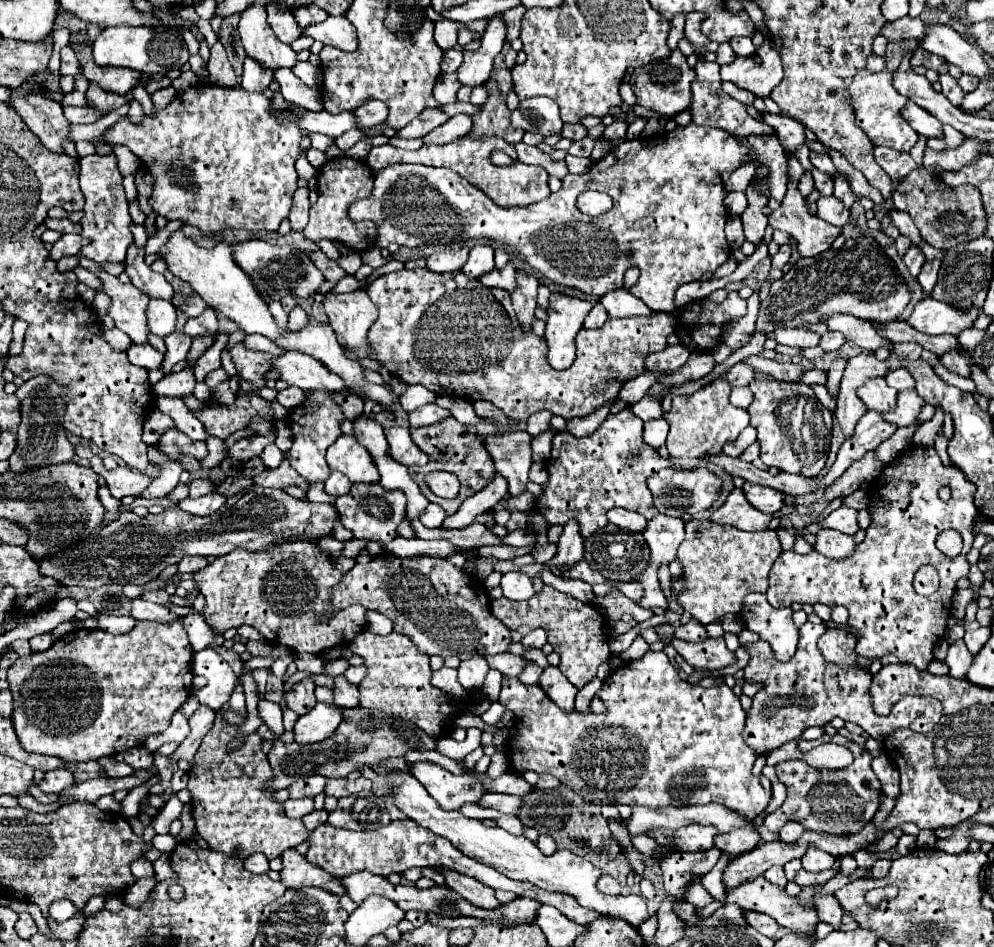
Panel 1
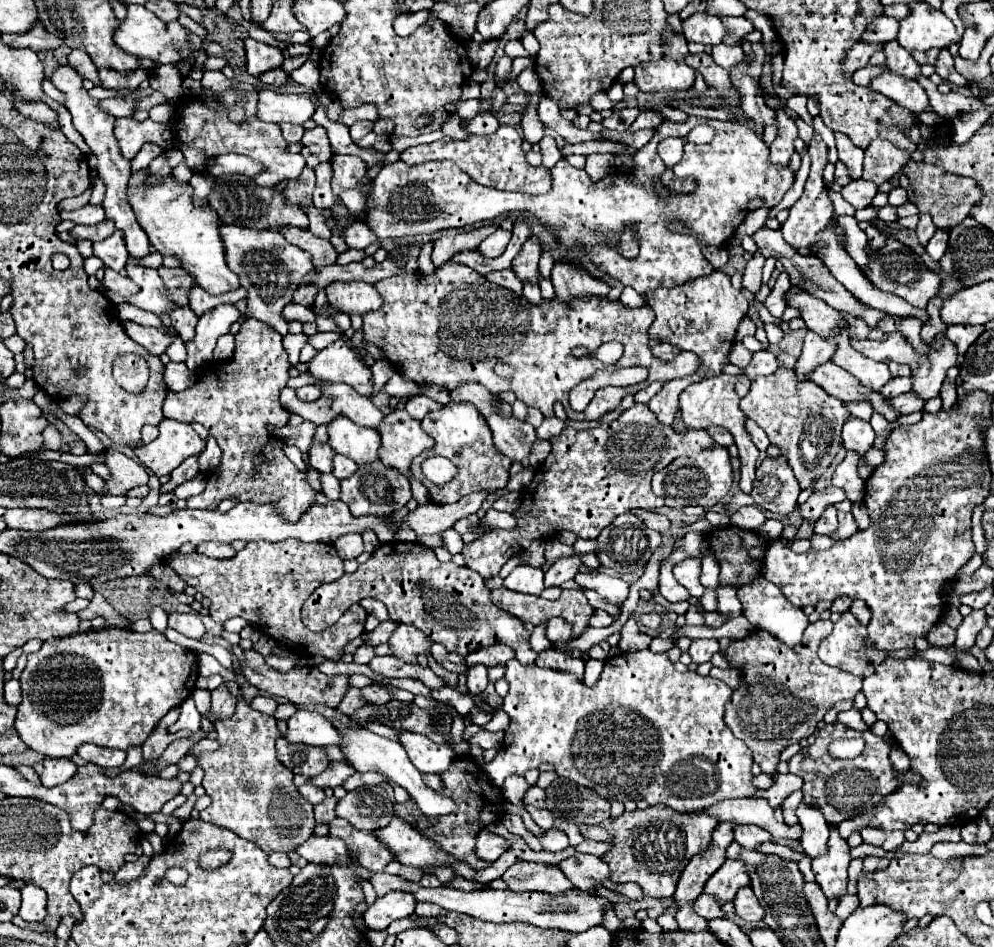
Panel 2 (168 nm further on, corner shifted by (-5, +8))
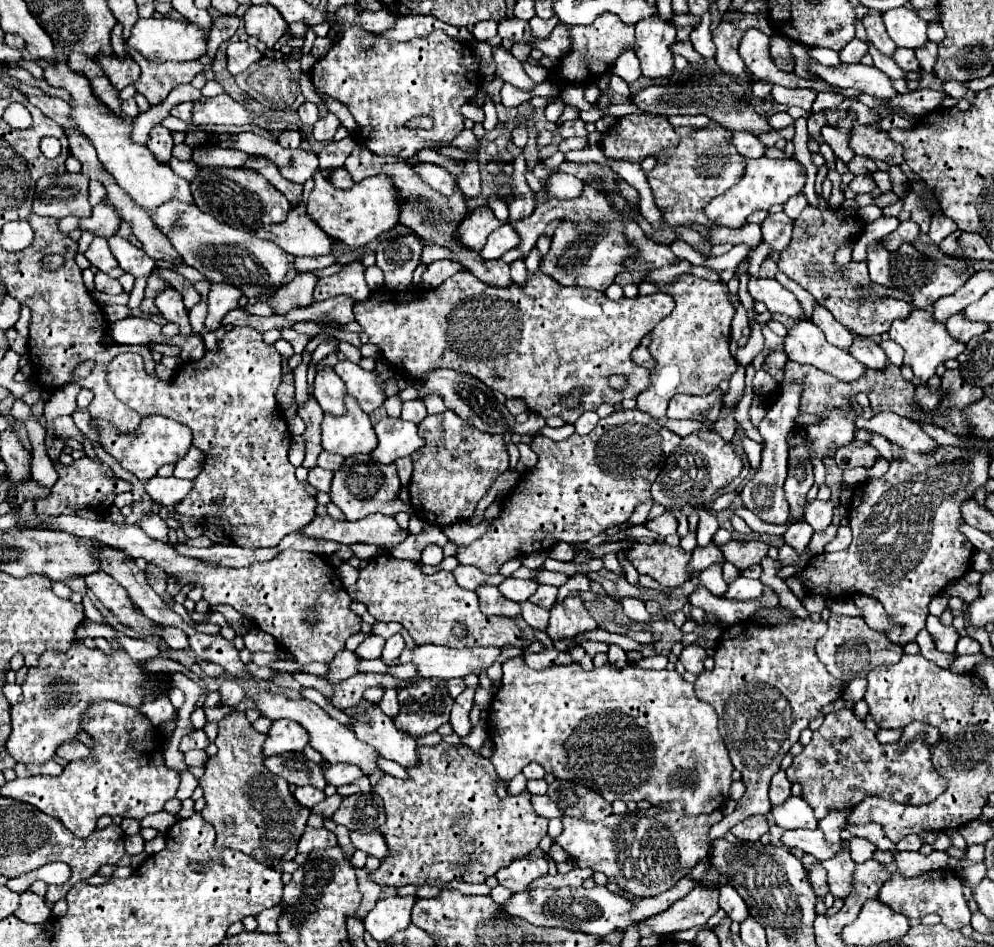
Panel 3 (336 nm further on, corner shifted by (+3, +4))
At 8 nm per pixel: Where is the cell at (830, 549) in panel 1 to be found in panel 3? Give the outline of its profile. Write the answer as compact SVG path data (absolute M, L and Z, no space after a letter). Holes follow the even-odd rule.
M811 501L805 505L805 521L815 531L825 531L833 519L833 503L831 501Z

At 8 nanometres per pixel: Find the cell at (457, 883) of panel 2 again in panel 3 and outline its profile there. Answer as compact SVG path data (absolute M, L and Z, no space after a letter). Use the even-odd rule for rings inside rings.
M498 885L491 890L491 893L489 896L496 903L501 904L501 903L507 903L507 901L510 901L511 897L513 896L513 892L501 885Z

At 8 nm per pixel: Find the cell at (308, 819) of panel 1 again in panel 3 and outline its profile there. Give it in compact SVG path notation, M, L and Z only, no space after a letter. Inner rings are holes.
M333 795L333 797L327 797L327 799L323 799L317 807L313 807L311 811L315 813L315 815L321 815L321 817L331 817L337 809L339 809L339 805L341 805L341 795Z

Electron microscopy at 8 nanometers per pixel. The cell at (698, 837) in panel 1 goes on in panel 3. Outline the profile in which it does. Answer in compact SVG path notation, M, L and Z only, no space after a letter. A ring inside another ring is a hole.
M649 807L647 811L609 815L605 821L587 823L563 817L563 833L555 839L571 857L579 859L579 867L601 871L609 881L635 893L637 897L655 897L685 877L691 867L709 853L707 833L711 825L721 821L721 811L711 815L685 817L679 807Z

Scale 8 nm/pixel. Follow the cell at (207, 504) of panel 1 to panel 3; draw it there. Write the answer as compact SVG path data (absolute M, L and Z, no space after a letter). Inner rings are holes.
M241 325L227 331L223 341L219 341L219 351L205 351L203 359L183 363L171 381L161 381L151 377L143 369L143 357L137 353L119 353L107 365L107 383L115 397L127 407L137 411L141 417L165 415L173 421L185 423L193 431L193 445L205 453L205 463L201 473L193 479L191 493L177 505L181 515L197 517L199 521L221 515L225 535L239 547L275 547L285 535L303 529L315 519L317 501L305 491L305 485L297 481L295 467L287 459L291 445L291 433L281 409L275 401L275 391L281 385L281 355L273 345L267 345L259 331ZM223 497L221 507L213 507L213 499Z

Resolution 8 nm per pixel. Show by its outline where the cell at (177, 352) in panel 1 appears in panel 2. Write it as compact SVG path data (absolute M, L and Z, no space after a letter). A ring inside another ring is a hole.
M189 305L175 307L171 313L171 325L177 329L179 337L187 343L195 337L195 325L197 325L197 315L189 309Z

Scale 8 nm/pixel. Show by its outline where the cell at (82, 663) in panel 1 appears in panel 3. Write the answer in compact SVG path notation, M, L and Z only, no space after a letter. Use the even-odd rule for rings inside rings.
M73 643L69 651L45 651L35 667L29 667L23 687L23 701L11 707L13 731L5 745L7 753L19 763L45 763L55 757L57 747L77 741L81 719L89 705L99 701L117 701L139 709L149 695L167 693L171 681L145 669L143 661L129 657L125 649L103 653L97 647Z

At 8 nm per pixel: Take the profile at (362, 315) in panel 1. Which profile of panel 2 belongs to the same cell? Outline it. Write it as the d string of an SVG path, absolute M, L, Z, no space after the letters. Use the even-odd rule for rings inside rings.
M335 281L329 287L325 287L325 293L329 305L347 315L365 315L369 311L379 309L383 303L375 285L363 281Z

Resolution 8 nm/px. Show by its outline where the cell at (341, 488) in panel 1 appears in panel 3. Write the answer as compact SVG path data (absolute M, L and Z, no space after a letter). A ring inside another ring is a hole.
M323 451L323 453L319 455L319 459L317 459L317 465L323 467L323 469L329 469L329 471L337 471L337 469L343 465L343 457L331 455L331 453Z

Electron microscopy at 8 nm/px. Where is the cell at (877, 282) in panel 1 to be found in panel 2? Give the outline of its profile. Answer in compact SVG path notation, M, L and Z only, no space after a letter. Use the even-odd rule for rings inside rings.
M889 237L889 243L881 249L881 255L877 255L875 261L869 255L869 269L865 269L863 273L873 281L873 285L877 289L895 293L895 295L903 297L905 301L909 301L913 307L919 307L919 309L925 309L929 299L935 297L941 289L939 273L935 273L927 267L923 269L923 259L915 251L911 251L907 245L897 241L895 237Z

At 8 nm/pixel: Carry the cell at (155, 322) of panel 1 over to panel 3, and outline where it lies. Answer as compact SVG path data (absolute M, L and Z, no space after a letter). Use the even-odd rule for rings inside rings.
M111 237L109 247L119 261L119 267L125 273L131 273L135 279L137 277L149 277L151 271L155 269L155 261L141 249L137 249L133 243L121 239L121 237Z

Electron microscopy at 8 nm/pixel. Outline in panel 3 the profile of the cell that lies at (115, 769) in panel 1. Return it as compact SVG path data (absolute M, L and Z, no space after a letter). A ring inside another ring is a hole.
M71 741L71 743L61 745L61 747L57 749L57 755L71 763L71 761L79 761L79 759L89 759L91 751L89 751L89 747L85 747L83 743L79 743L79 741Z

